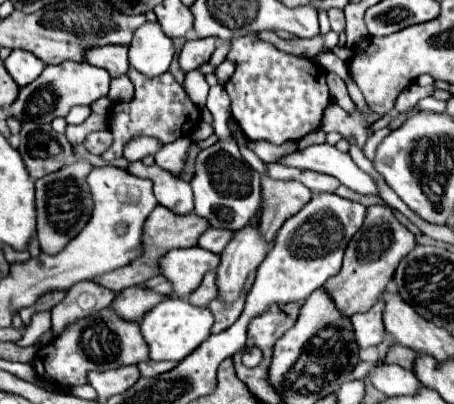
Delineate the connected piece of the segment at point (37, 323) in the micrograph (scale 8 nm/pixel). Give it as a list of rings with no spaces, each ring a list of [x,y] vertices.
[[[50,311],[38,312],[33,315],[30,326],[24,330],[24,336],[16,342],[18,346],[32,346],[36,344],[36,340],[50,330]]]

